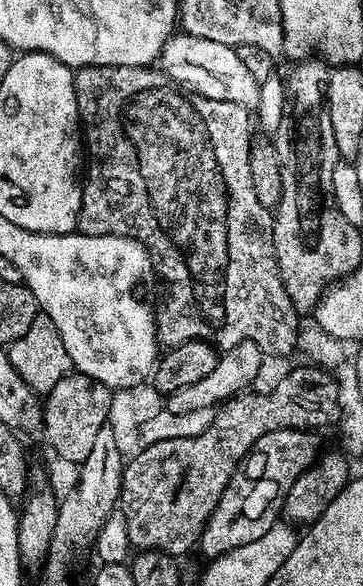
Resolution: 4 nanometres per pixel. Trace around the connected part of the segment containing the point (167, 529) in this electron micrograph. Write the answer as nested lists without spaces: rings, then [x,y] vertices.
[[[302,364],[297,370],[291,370],[268,394],[244,392],[235,395],[230,402],[224,402],[215,410],[215,419],[205,432],[199,436],[181,436],[181,440],[161,440],[140,449],[135,459],[128,461],[123,468],[123,483],[119,489],[118,509],[123,511],[127,521],[127,540],[136,551],[160,550],[172,556],[187,554],[196,549],[203,529],[207,527],[217,500],[225,492],[233,472],[248,452],[265,436],[274,430],[314,431],[314,426],[327,426],[338,423],[339,386],[334,373],[318,365]]]

